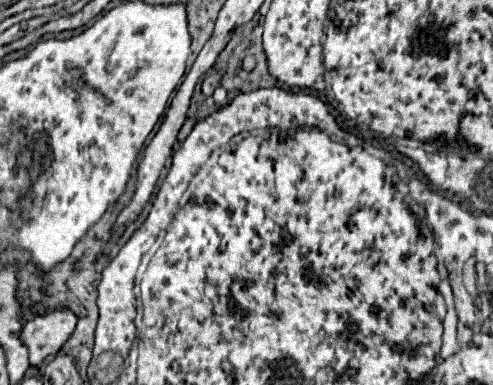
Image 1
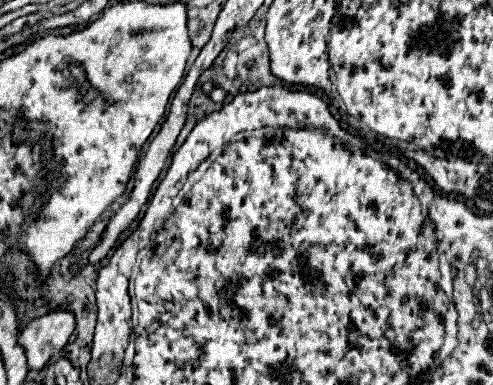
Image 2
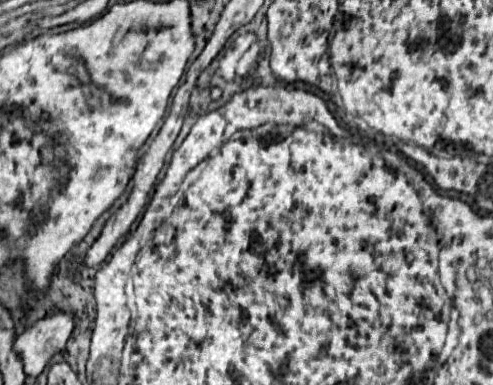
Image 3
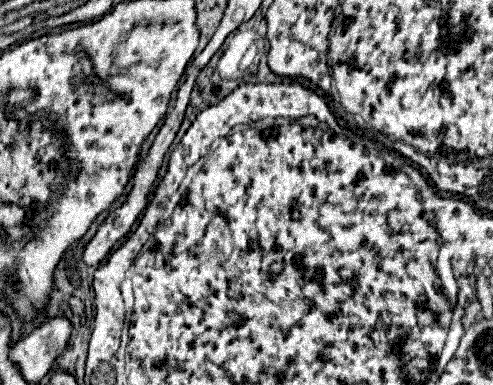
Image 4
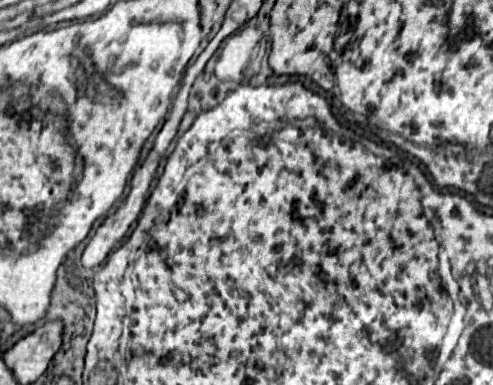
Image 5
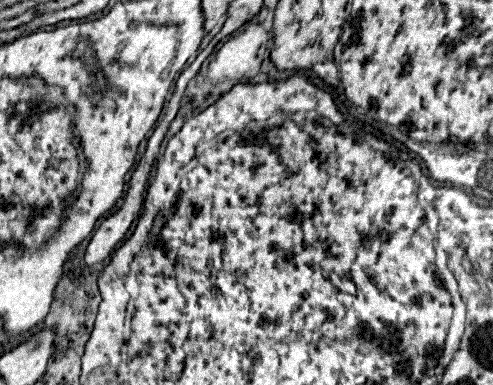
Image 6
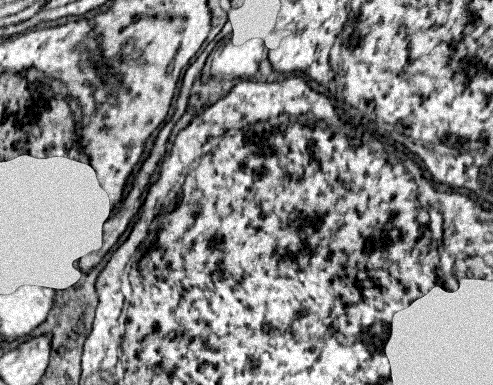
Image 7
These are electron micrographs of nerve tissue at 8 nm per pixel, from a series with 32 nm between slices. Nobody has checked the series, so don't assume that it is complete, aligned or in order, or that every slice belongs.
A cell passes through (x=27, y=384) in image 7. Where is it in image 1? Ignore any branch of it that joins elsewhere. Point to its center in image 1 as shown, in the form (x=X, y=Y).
(x=44, y=336)

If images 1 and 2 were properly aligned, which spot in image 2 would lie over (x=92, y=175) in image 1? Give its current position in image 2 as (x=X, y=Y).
(x=93, y=176)

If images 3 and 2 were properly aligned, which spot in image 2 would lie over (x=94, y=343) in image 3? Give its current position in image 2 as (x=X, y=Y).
(x=94, y=343)

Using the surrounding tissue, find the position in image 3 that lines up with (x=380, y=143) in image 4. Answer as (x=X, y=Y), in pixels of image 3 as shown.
(x=379, y=141)

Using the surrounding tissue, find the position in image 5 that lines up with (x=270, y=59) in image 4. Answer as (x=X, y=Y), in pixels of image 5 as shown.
(x=272, y=60)

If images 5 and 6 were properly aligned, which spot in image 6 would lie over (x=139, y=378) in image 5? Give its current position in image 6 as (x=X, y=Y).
(x=143, y=377)

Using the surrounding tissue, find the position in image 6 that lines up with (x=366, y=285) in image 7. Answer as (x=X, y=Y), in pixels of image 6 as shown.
(x=362, y=280)

